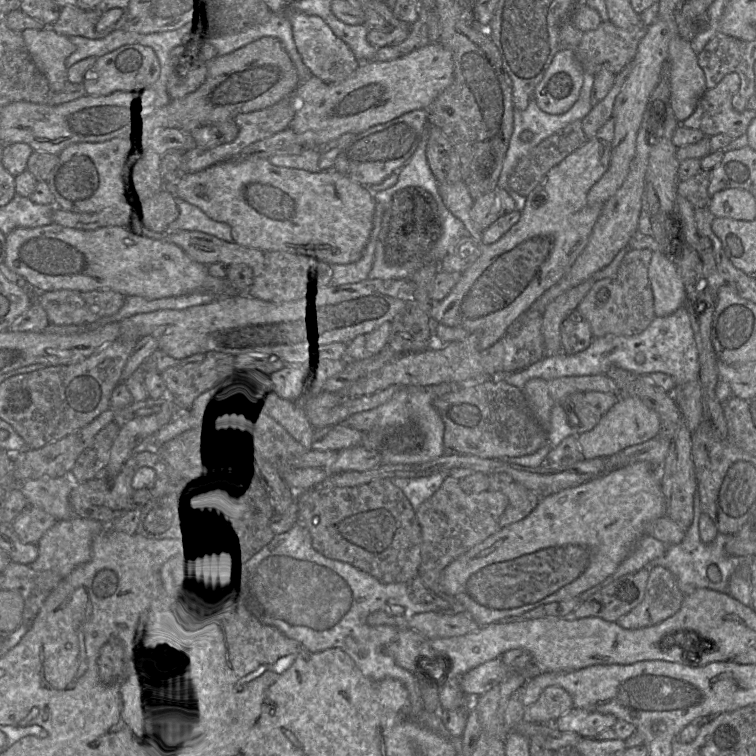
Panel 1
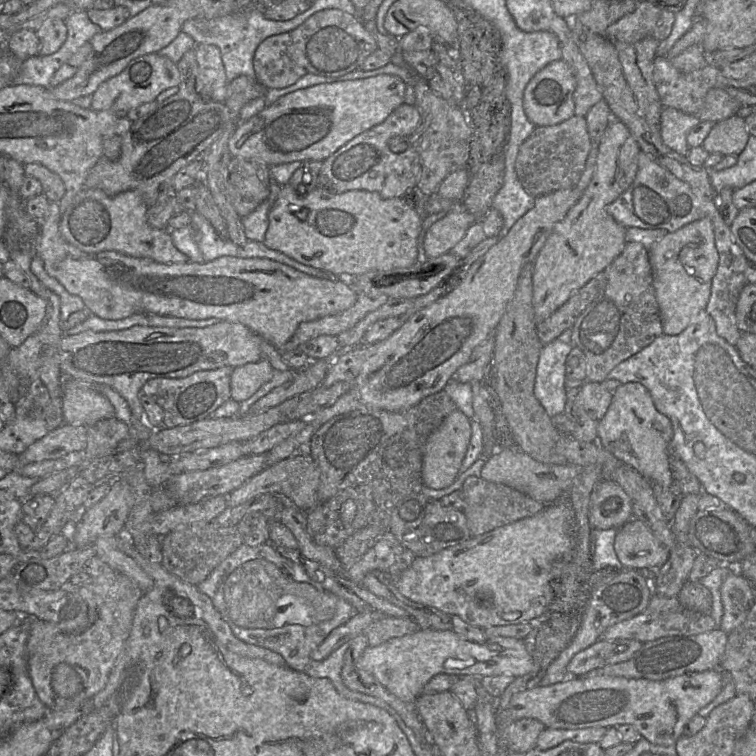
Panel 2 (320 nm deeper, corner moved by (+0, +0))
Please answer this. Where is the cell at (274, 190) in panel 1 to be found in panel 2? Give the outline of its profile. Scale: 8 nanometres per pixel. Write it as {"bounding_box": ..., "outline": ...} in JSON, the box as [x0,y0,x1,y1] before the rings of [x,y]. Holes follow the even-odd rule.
{"bounding_box":[263,184,423,278],"outline":[[[284,184],[268,213],[263,244],[334,278],[354,277],[373,270],[413,266],[423,218],[402,198],[382,198],[366,190],[333,193],[321,185],[300,194]]]}

